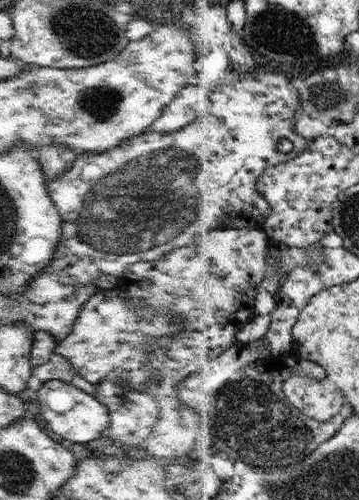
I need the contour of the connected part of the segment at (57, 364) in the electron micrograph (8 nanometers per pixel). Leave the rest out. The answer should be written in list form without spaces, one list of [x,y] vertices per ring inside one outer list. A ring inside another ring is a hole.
[[[56,351],[51,354],[47,363],[34,366],[32,375],[37,377],[41,382],[60,380],[69,383],[78,389],[94,395],[96,398],[98,397],[97,389],[89,381],[85,381],[81,375],[77,375],[71,363]]]

